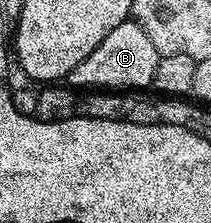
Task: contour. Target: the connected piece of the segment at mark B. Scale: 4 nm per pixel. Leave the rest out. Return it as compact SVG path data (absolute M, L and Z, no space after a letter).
M129 20L118 24L118 28L114 28L114 32L110 32L110 36L106 36L106 40L102 40L102 44L98 44L98 48L94 48L82 64L78 64L78 68L69 72L66 82L72 88L88 86L84 88L103 88L108 92L128 92L136 88L132 86L148 88L154 80L154 71L158 69L161 57L158 48L154 48L154 40L142 32L137 22Z

